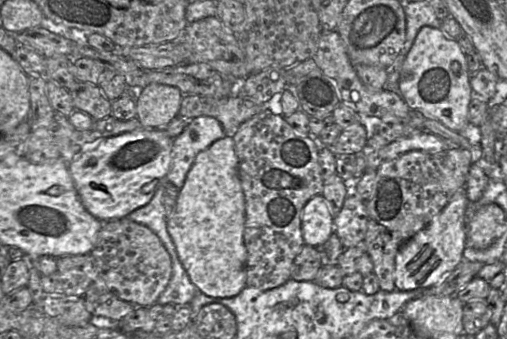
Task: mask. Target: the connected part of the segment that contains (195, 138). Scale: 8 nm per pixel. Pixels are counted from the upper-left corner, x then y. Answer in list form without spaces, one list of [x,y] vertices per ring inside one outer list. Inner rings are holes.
[[[201,115],[190,120],[184,131],[172,141],[172,163],[165,183],[171,183],[181,189],[198,153],[225,135],[226,133],[219,121],[212,116]]]

